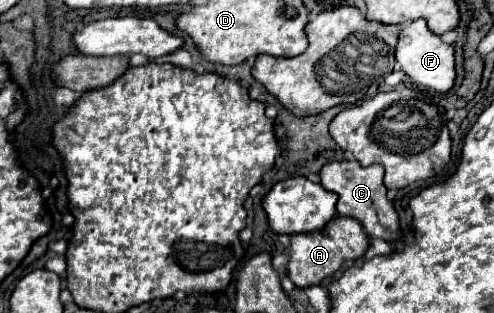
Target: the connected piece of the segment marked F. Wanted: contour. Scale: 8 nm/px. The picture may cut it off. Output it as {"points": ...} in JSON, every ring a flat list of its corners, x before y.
{"points":[[412,21,408,25,400,27,400,37,396,45,396,61,400,63,402,71,416,83,430,87,438,93,446,93,452,89,456,71,454,71,454,47,442,43,442,39,434,33,428,33,428,27,424,21]]}

